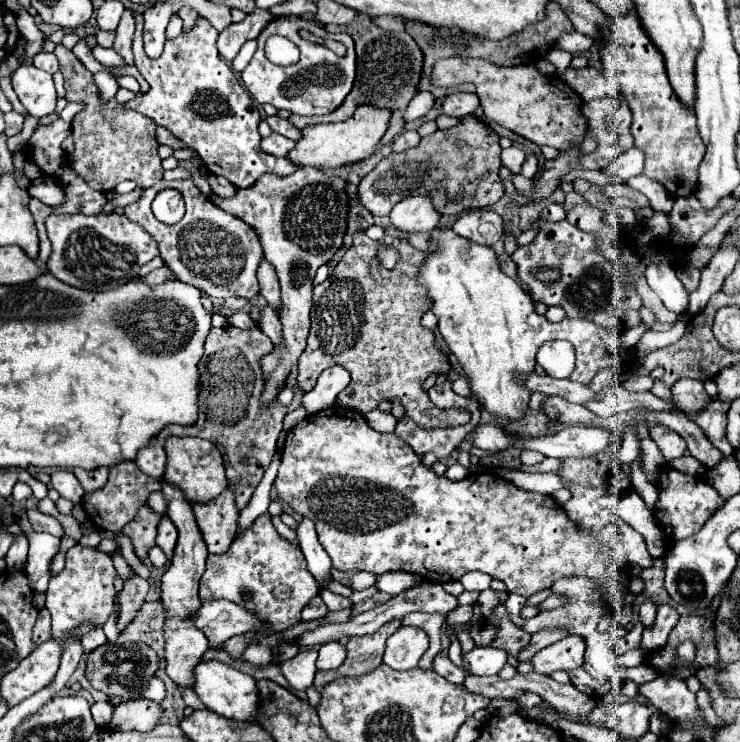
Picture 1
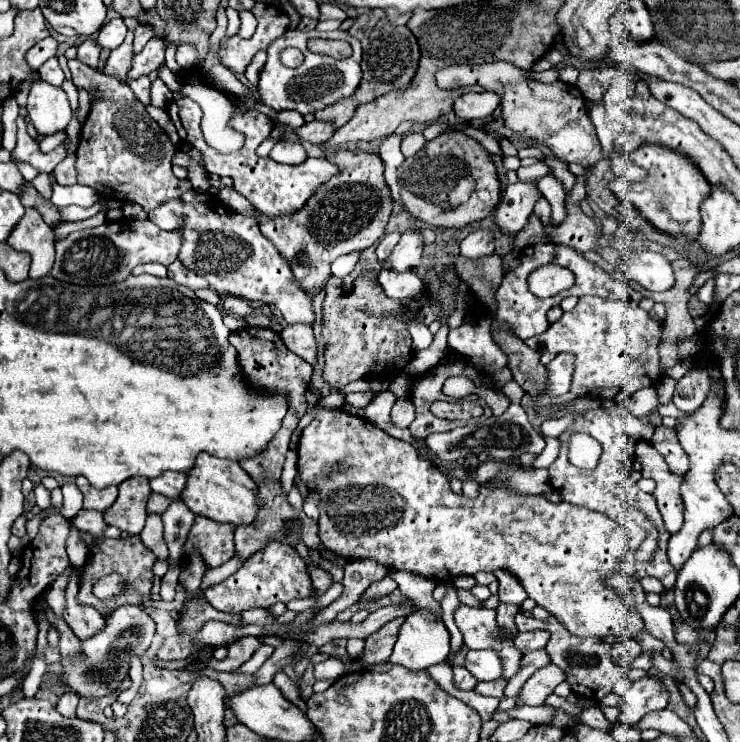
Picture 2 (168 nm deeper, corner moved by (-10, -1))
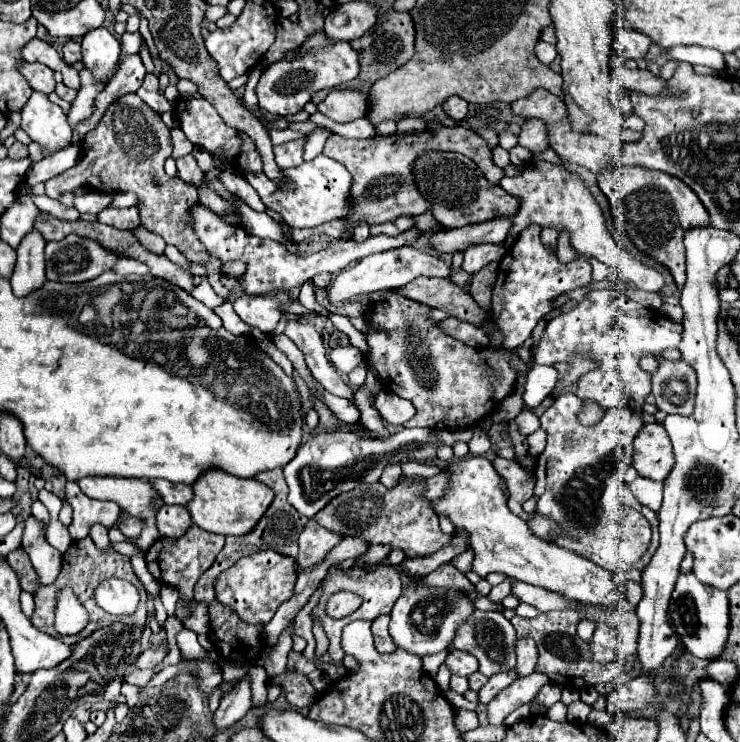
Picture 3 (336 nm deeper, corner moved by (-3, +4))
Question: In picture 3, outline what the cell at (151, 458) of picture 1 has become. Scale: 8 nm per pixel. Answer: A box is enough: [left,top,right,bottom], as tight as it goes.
[151,479,193,505]

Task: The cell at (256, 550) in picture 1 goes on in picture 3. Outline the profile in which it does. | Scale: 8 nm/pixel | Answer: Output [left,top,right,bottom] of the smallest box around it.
[215,551,297,623]

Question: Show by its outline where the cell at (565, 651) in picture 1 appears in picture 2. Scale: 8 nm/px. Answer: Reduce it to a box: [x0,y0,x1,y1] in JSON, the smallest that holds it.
[516,666,564,706]

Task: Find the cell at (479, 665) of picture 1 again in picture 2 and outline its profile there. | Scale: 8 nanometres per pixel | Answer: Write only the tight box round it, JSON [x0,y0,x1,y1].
[464,650,500,682]

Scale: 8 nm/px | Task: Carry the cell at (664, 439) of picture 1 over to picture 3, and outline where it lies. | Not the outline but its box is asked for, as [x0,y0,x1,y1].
[633,423,673,481]

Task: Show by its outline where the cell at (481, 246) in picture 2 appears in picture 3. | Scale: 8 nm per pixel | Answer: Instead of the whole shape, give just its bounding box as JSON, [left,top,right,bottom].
[463,245,505,275]

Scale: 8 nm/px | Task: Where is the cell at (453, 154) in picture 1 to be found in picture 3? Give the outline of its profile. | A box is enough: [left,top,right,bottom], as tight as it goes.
[413,151,519,229]

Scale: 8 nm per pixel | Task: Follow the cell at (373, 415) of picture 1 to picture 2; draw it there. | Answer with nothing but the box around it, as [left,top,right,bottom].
[392,398,416,428]

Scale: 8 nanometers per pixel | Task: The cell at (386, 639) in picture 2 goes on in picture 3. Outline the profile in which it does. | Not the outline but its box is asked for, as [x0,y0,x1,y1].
[371,615,397,653]

